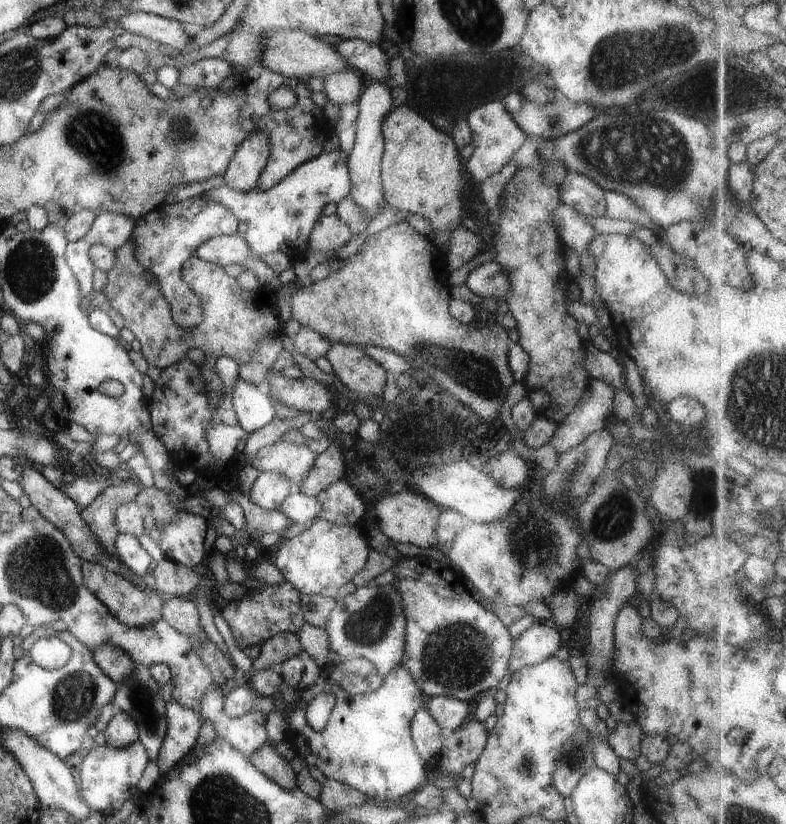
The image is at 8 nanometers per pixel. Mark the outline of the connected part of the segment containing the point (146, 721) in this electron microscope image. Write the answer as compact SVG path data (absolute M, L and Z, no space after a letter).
M137 666L130 675L127 675L127 678L123 678L117 684L117 690L109 702L109 706L112 706L116 712L127 712L137 722L139 742L145 748L149 760L157 758L157 752L159 752L159 746L163 742L163 736L165 736L166 731L166 720L163 714L166 702L159 698L159 687L160 685L151 678L148 666L145 666L145 668Z

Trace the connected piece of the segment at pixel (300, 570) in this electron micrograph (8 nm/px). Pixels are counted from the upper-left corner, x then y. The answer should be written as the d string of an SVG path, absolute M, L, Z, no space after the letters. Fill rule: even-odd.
M317 519L313 520L308 525L306 530L303 530L297 536L292 538L285 537L281 543L281 548L277 548L275 552L275 566L281 572L281 579L290 582L293 588L301 595L327 594L329 597L335 597L335 593L340 586L347 584L351 578L363 568L367 560L367 541L361 536L358 524L335 524L334 522Z

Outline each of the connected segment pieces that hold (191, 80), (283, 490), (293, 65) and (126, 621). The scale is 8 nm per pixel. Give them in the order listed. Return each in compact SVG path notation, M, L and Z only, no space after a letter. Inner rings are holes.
M209 57L194 61L181 74L178 74L178 78L179 82L183 82L183 84L213 88L229 74L229 70L231 70L231 66L226 60Z
M263 472L253 480L249 500L265 510L275 510L290 492L290 484L282 474Z
M293 30L277 31L268 36L264 40L264 47L262 48L263 54L260 54L261 64L273 72L279 72L283 76L293 76L305 82L309 76L320 76L323 78L330 72L335 72L343 68L347 68L344 60L335 52L335 49L330 44L325 44L323 40L317 40L305 32L293 32ZM277 46L277 50L275 50Z
M81 560L80 573L83 586L93 593L93 596L107 608L120 623L128 627L148 627L160 619L162 596L154 590L147 594L143 589L133 586L120 574L106 569L102 564L93 564L87 560Z

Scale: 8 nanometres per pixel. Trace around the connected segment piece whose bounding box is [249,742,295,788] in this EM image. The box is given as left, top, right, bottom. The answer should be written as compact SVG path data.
M261 744L257 750L251 752L251 764L269 776L273 782L277 782L283 788L293 788L295 786L295 774L285 758L281 758L271 744Z

